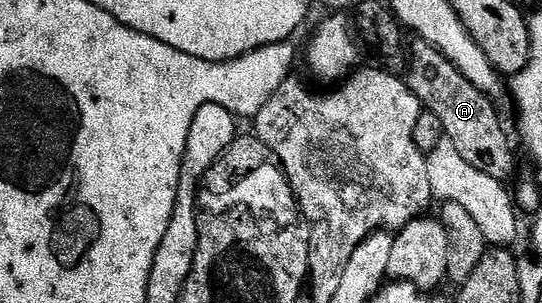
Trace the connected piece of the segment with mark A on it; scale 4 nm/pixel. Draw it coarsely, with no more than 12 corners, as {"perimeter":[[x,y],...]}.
{"perimeter":[[420,39],[405,76],[469,166],[510,181],[492,97]]}

